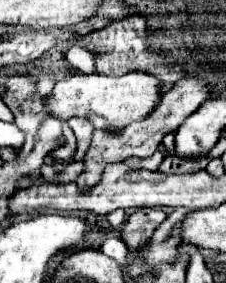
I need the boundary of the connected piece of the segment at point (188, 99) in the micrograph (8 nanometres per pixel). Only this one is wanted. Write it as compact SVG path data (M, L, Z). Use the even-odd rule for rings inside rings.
M182 77L170 91L166 91L158 103L158 107L152 111L150 117L142 119L142 121L134 121L130 123L120 135L110 135L106 131L96 131L90 143L90 149L86 151L84 157L84 173L76 179L78 187L82 187L82 191L86 191L86 187L94 187L94 183L98 183L98 179L102 179L102 171L106 165L110 163L118 163L124 161L128 157L150 157L158 145L162 143L164 135L174 133L188 115L192 115L210 95L210 85L206 83L206 79L202 77Z

